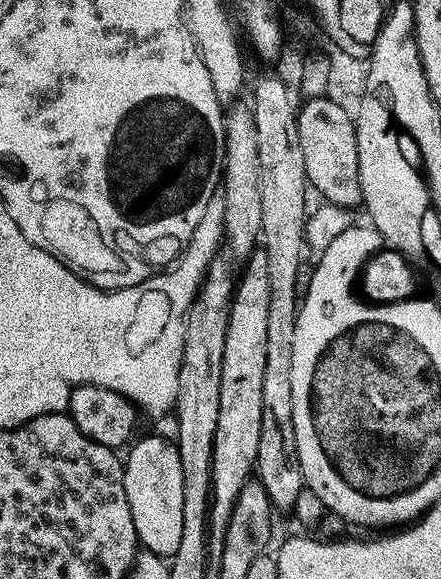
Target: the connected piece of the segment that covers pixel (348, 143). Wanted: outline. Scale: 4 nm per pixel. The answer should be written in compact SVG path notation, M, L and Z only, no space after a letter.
M312 98L299 113L298 131L305 157L307 177L312 190L323 197L330 205L341 206L343 209L354 210L364 202L360 181L359 144L357 143L355 121L347 116L345 110L335 105L329 98Z

